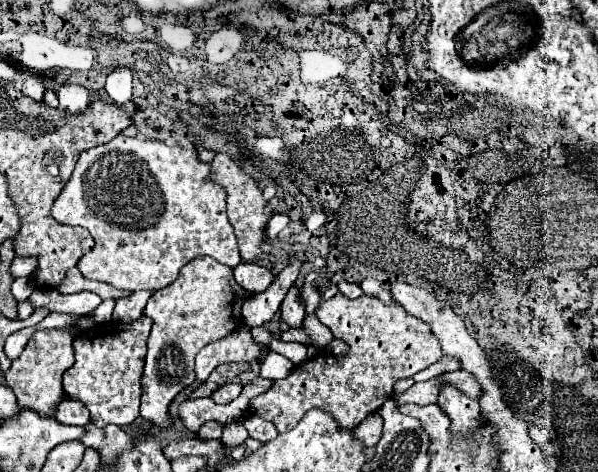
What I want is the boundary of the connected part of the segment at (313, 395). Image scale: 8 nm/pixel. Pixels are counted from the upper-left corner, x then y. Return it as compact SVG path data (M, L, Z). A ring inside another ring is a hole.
M341 293L319 303L315 315L323 325L337 331L337 337L349 343L351 351L345 359L331 353L319 353L297 365L289 377L273 381L273 385L249 401L249 411L271 421L279 433L291 431L309 409L327 411L339 427L353 431L367 415L375 413L391 395L393 383L413 377L443 357L439 341L431 335L429 325L411 317L401 305L385 305L377 297L347 299Z

